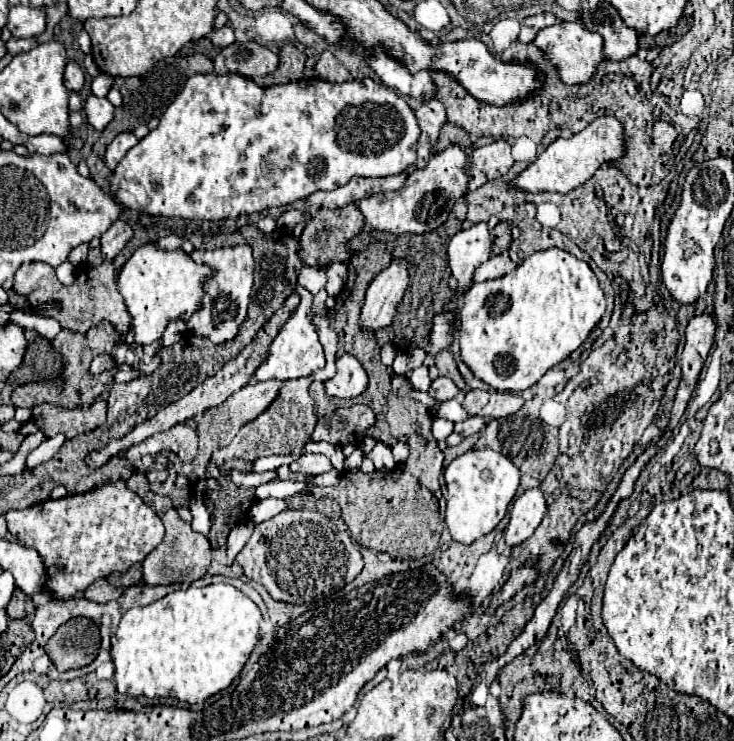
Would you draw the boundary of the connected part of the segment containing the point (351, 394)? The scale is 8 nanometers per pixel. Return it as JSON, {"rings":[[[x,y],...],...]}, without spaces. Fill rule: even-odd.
{"rings":[[[343,354],[337,360],[337,374],[325,382],[325,392],[337,398],[355,398],[365,388],[367,388],[367,374],[361,362],[351,354]]]}

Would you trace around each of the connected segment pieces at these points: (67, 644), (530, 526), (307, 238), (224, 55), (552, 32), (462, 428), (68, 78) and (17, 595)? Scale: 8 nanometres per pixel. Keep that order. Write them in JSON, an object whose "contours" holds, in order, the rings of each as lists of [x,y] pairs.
{"contours":[[[[73,618],[45,644],[45,652],[59,672],[91,664],[99,654],[99,628],[89,618]]],[[[539,488],[525,490],[523,496],[519,496],[511,508],[509,526],[503,532],[503,538],[509,546],[523,544],[535,528],[541,524],[543,516],[547,514],[545,494]]],[[[349,204],[343,208],[319,208],[315,218],[311,218],[301,234],[301,252],[299,256],[303,258],[303,262],[307,266],[325,266],[329,262],[349,262],[351,260],[351,252],[347,250],[347,242],[357,236],[365,226],[365,216],[361,216],[361,210],[357,208],[357,204]]],[[[253,40],[233,42],[229,48],[223,48],[215,58],[215,74],[239,72],[247,78],[259,78],[271,74],[277,64],[279,60],[269,48]]],[[[579,20],[577,22],[557,22],[549,28],[543,28],[533,40],[541,50],[545,50],[551,62],[557,66],[565,84],[583,84],[589,82],[599,66],[603,56],[603,36],[589,32]]],[[[469,416],[465,422],[457,422],[455,424],[455,432],[463,434],[463,436],[471,436],[471,434],[477,434],[485,428],[485,420],[481,416]]],[[[69,60],[67,68],[65,68],[65,86],[67,86],[67,90],[79,92],[83,88],[83,82],[85,82],[85,76],[83,76],[81,66],[75,60]]],[[[15,588],[13,598],[5,610],[7,610],[9,618],[23,618],[25,616],[25,594],[21,592],[21,588]]]]}

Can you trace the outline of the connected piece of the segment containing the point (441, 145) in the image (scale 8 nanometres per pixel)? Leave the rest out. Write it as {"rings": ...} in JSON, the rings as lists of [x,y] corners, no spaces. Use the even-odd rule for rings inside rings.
{"rings":[[[447,122],[447,124],[441,128],[441,134],[439,134],[439,142],[437,142],[437,146],[435,146],[435,152],[441,152],[441,150],[449,148],[451,144],[459,144],[461,148],[469,148],[469,146],[471,146],[471,136],[469,136],[469,132],[465,132],[461,126]]]}

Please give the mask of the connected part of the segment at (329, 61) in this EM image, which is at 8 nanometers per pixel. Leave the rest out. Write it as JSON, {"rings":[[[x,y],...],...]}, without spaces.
{"rings":[[[325,50],[315,64],[315,76],[327,82],[347,82],[349,70],[331,52]]]}

